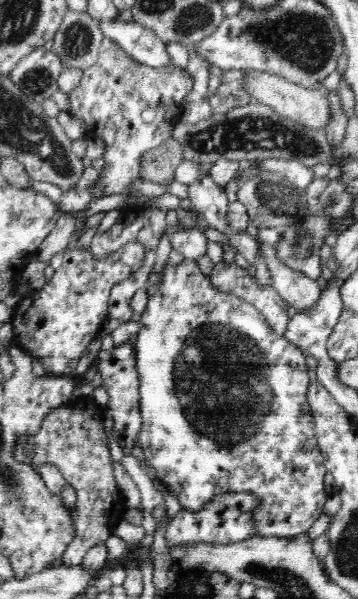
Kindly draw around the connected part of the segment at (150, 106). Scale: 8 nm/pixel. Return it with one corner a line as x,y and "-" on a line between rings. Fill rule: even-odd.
105,38
100,46
98,61
83,71
81,81
69,94
69,111
76,119
83,121
88,130
93,131
95,137
101,137
105,144
103,154
103,168
99,170
98,180
87,189
92,195
92,200
101,197
128,193
129,185
140,179
141,157
161,145
165,139
171,137
173,129
180,121
180,107
185,97
193,87
193,76
188,70
180,69
176,65
167,65
161,69
147,67
127,56
115,41

